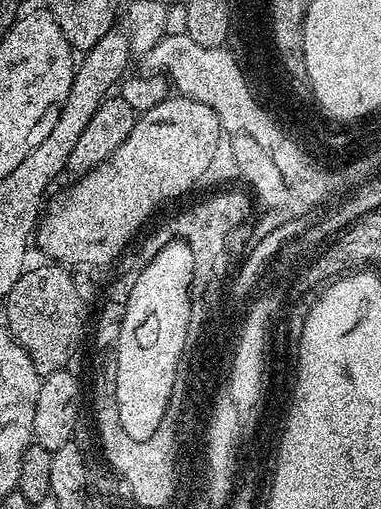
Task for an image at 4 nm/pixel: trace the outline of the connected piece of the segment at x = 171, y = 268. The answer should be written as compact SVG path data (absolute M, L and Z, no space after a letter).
M165 244L137 276L137 284L133 284L133 292L129 292L129 300L125 304L125 316L116 352L115 394L121 428L125 430L125 436L133 436L133 440L138 442L147 440L157 432L177 377L178 361L181 360L182 348L185 347L193 307L192 287L187 282L188 272L187 246Z

